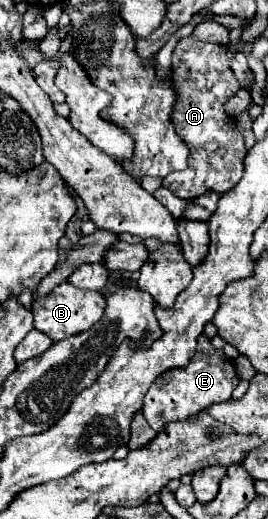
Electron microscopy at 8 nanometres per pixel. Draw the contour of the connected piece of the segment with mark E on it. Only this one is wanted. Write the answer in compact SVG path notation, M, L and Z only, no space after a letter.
M200 347L194 353L194 357L190 359L190 363L182 369L170 369L166 373L162 373L162 377L158 377L158 381L154 381L154 385L148 389L146 397L144 397L144 407L142 413L146 417L146 421L150 423L150 427L154 431L160 431L162 427L166 427L172 421L184 421L186 417L192 417L194 413L220 403L220 401L228 401L232 397L234 387L238 385L238 375L232 367L232 363L228 361L228 357L210 347Z

